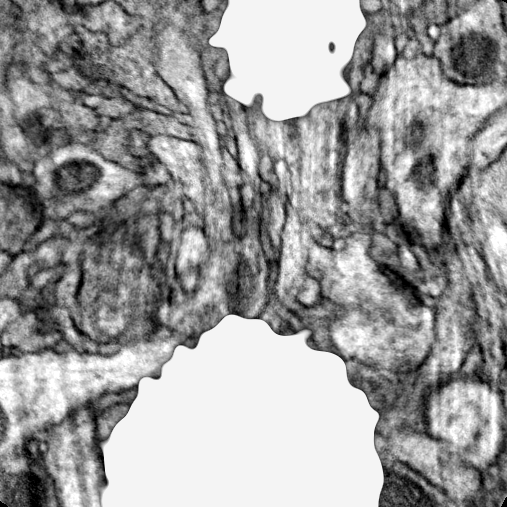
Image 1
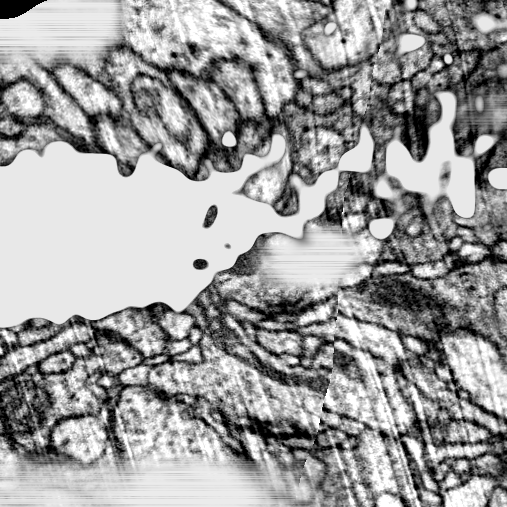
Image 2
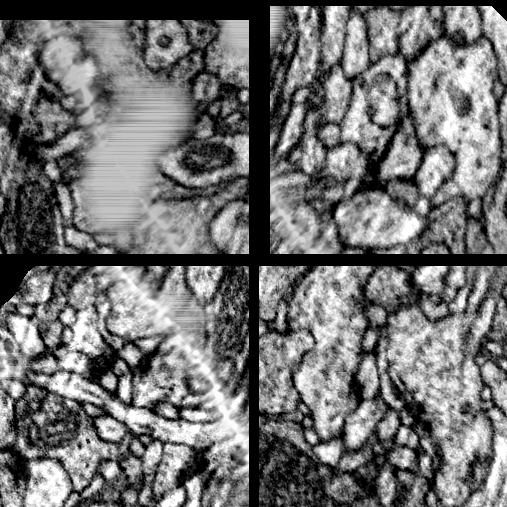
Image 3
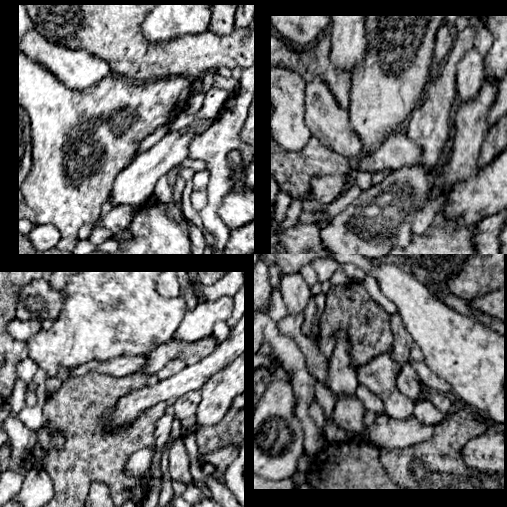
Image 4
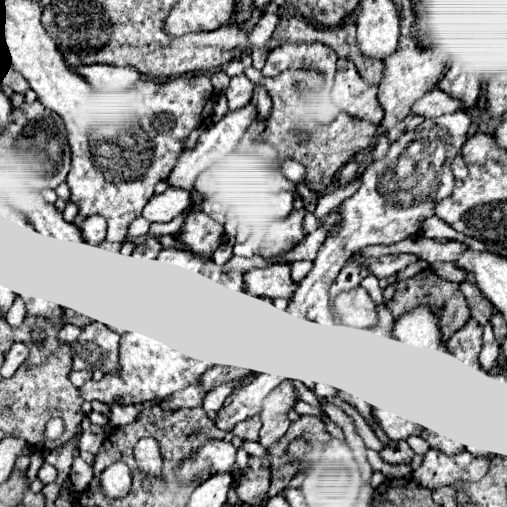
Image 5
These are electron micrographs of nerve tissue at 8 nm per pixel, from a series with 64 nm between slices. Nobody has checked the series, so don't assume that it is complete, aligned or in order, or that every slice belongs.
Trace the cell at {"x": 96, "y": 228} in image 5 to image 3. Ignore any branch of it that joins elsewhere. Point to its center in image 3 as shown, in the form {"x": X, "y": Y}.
{"x": 330, "y": 453}

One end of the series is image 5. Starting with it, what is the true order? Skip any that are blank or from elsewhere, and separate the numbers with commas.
5, 4, 1, 2, 3

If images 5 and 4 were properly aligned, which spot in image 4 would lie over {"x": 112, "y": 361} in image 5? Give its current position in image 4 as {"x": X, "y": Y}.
{"x": 62, "y": 314}

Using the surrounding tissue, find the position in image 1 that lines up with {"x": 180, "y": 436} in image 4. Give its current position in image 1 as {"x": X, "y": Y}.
{"x": 144, "y": 117}

